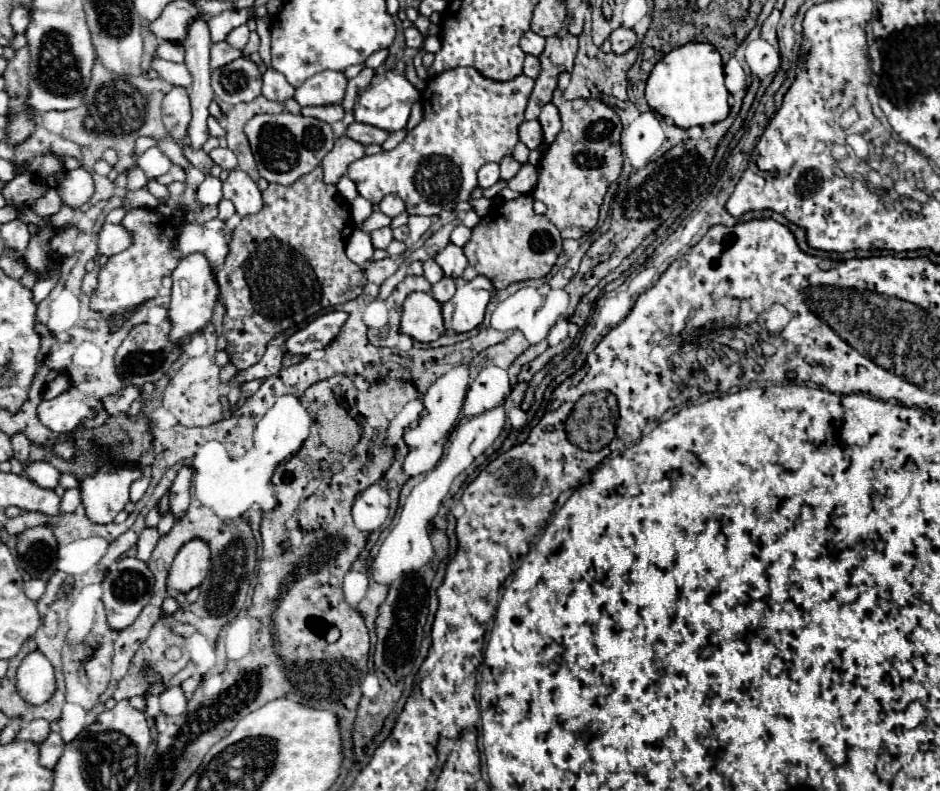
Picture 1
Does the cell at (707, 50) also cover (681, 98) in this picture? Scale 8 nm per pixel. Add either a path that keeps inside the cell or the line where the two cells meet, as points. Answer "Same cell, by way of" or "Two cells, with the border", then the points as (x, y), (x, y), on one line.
Same cell, by way of (686, 72)

